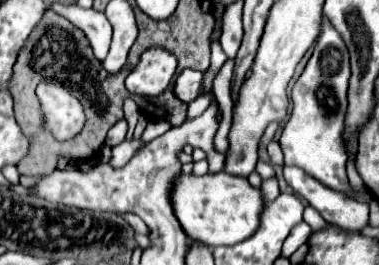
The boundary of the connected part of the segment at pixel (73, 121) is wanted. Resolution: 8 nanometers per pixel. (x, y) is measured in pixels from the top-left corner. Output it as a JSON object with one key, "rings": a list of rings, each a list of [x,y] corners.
{"rings":[[[57,83],[39,85],[39,101],[45,113],[45,127],[59,139],[67,141],[79,133],[85,125],[85,113],[81,103]]]}

